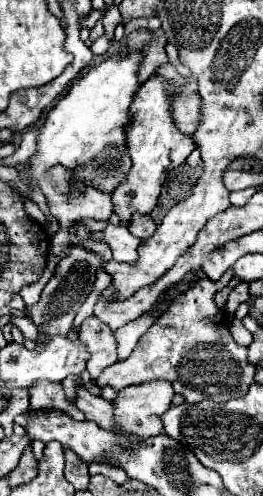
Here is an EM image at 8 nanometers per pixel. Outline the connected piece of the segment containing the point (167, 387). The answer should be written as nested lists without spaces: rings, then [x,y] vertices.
[[[152,380],[144,384],[134,384],[116,394],[114,414],[118,426],[128,430],[132,438],[148,438],[162,432],[158,418],[172,406],[174,398],[172,382]]]

